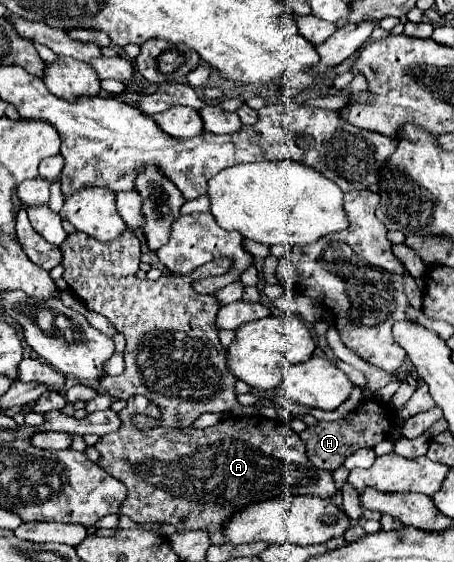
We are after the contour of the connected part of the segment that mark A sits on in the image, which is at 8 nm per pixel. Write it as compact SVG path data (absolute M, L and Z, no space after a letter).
M130 397L128 405L118 413L122 425L118 431L102 435L96 443L100 453L98 465L122 481L128 489L128 497L120 505L120 513L124 515L158 515L156 523L168 523L178 527L178 531L190 529L206 529L210 533L212 543L224 543L222 525L236 511L252 505L254 501L266 501L280 495L318 495L332 497L338 493L332 481L330 471L318 471L306 459L306 447L302 447L302 439L294 433L286 423L266 419L262 415L252 417L226 417L216 425L206 429L194 427L156 427L138 431L132 425L132 417L136 413L148 413L152 417L160 417L158 405L154 405L146 397Z

